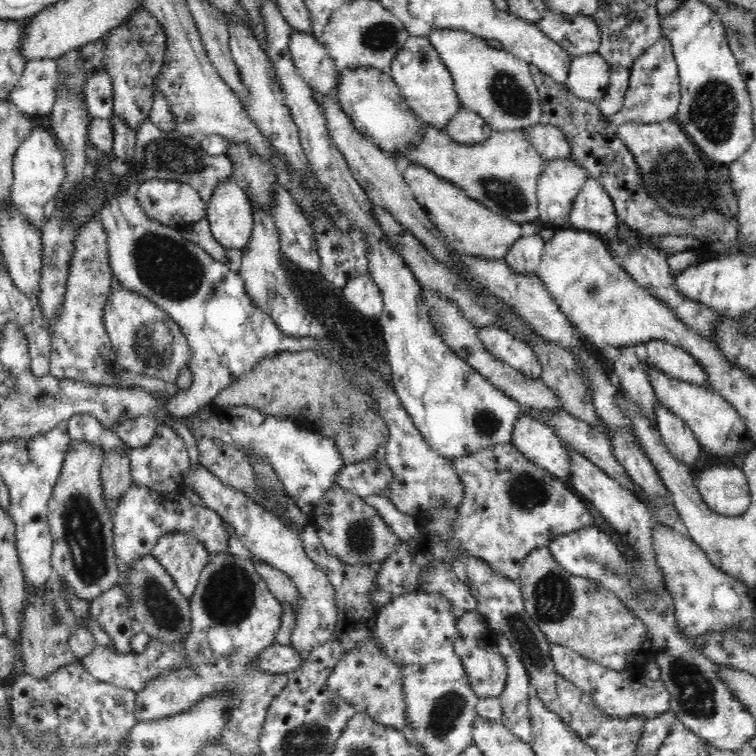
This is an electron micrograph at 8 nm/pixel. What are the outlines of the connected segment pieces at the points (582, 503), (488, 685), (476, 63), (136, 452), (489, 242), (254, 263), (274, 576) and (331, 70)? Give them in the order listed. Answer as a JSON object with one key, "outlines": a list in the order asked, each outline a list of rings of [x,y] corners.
{"outlines":[[[[511,442],[493,446],[491,451],[466,454],[463,457],[451,459],[456,474],[459,474],[464,492],[462,502],[457,507],[458,516],[450,535],[432,537],[429,530],[422,527],[416,539],[402,541],[396,552],[381,564],[377,565],[377,591],[373,592],[371,600],[376,608],[381,608],[391,600],[404,593],[416,591],[419,576],[427,571],[429,564],[436,559],[442,559],[451,566],[454,555],[474,556],[486,561],[495,571],[515,582],[519,581],[519,574],[526,556],[536,548],[549,546],[557,536],[567,532],[594,525],[594,517],[590,513],[589,504],[574,490],[570,490],[566,482],[556,478],[547,470],[530,462]]],[[[477,610],[466,611],[456,621],[454,650],[465,668],[470,686],[480,699],[499,697],[506,686],[507,666],[498,648],[498,634],[482,620]]],[[[442,28],[430,32],[428,38],[452,75],[461,108],[479,114],[493,131],[524,131],[526,128],[544,121],[539,92],[533,80],[529,63],[518,59],[504,49],[496,50],[484,39],[466,31]]],[[[166,424],[158,425],[152,440],[146,446],[133,448],[129,452],[129,461],[133,484],[147,486],[150,490],[162,494],[181,491],[186,472],[190,470],[190,459],[184,441]]],[[[410,164],[403,172],[406,183],[414,198],[422,205],[430,222],[458,255],[478,257],[478,259],[503,260],[510,246],[522,237],[520,225],[496,214],[486,205],[471,199],[458,185],[434,174],[429,168]]],[[[251,203],[251,207],[254,219],[253,231],[248,244],[241,248],[242,266],[238,274],[244,279],[252,305],[262,312],[267,312],[278,329],[288,337],[316,338],[317,340],[325,338],[324,326],[306,311],[304,304],[300,302],[290,286],[288,272],[282,264],[283,252],[274,217],[266,209],[258,207],[256,203]]],[[[255,561],[253,565],[255,566],[255,571],[266,582],[270,591],[272,591],[272,594],[276,595],[276,598],[281,603],[294,605],[294,610],[297,614],[297,602],[299,598],[297,598],[297,588],[292,579],[285,572],[263,561]]],[[[292,30],[290,51],[294,67],[302,79],[324,96],[334,94],[338,86],[339,65],[312,33]]]]}

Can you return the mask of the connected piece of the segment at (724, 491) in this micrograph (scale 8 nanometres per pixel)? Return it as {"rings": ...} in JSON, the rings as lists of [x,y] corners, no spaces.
{"rings":[[[716,465],[703,471],[696,482],[709,509],[722,516],[738,516],[750,506],[752,489],[742,468]]]}

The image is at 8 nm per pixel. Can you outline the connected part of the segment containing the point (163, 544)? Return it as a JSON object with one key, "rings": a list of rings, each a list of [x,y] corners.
{"rings":[[[172,532],[162,536],[154,546],[151,555],[170,574],[182,596],[190,598],[196,592],[200,575],[206,564],[210,562],[210,553],[205,553],[201,543],[192,537],[188,532]]]}

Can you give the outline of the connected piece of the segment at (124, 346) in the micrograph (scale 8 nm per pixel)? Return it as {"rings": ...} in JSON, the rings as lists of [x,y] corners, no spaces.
{"rings":[[[115,285],[106,300],[104,325],[110,336],[110,341],[112,341],[112,349],[115,350],[117,359],[124,370],[136,372],[136,374],[146,374],[146,376],[151,376],[152,378],[159,378],[160,380],[174,383],[176,378],[178,378],[180,369],[189,366],[191,352],[181,328],[172,323],[170,316],[166,314],[165,310],[156,307],[152,301],[121,285]]]}

